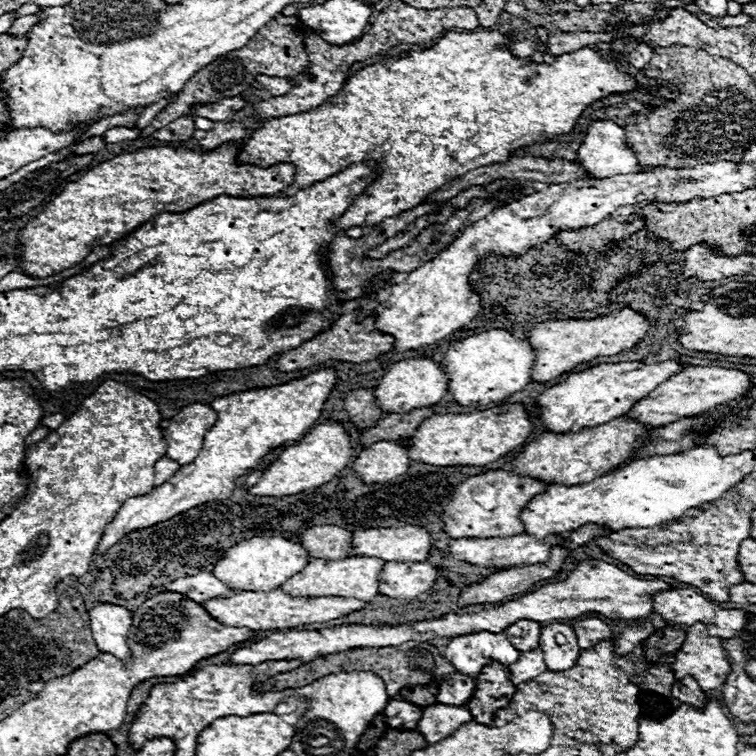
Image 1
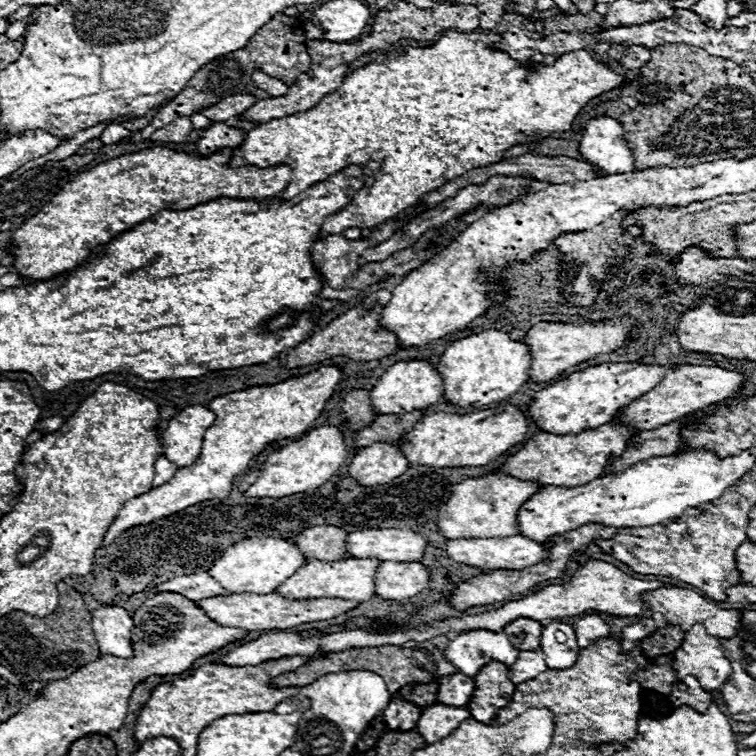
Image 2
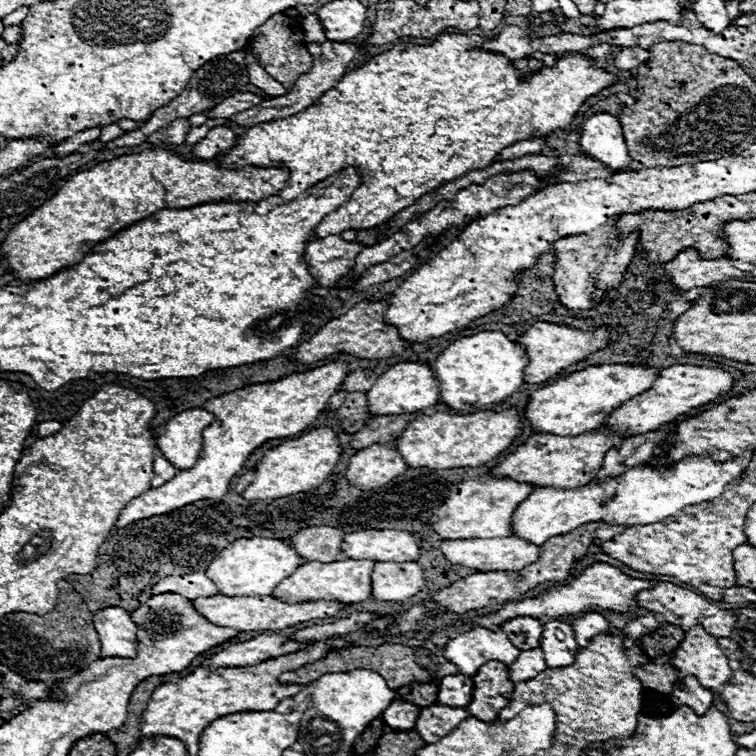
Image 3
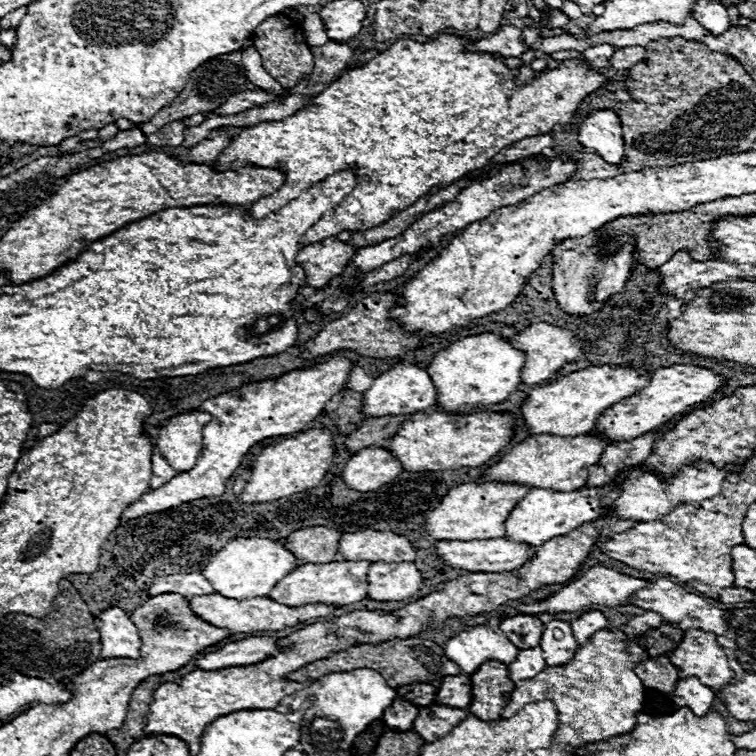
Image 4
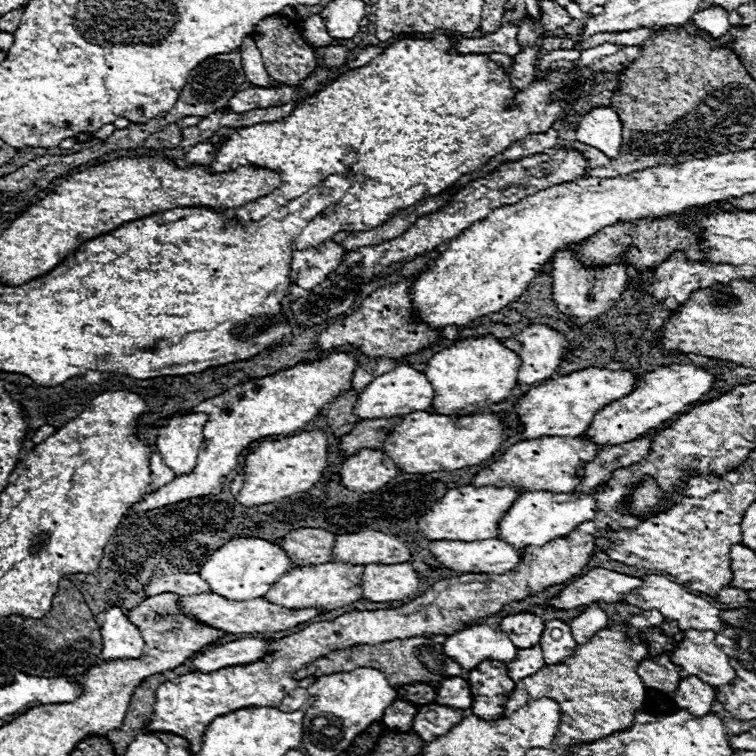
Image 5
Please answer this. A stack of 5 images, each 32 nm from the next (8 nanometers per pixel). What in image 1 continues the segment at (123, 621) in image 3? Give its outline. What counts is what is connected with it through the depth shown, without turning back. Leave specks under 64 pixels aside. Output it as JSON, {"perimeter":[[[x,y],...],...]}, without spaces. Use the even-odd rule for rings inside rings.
{"perimeter":[[[98,604],[90,610],[90,626],[100,652],[112,654],[120,660],[130,658],[128,632],[132,626],[132,614],[116,604]]]}

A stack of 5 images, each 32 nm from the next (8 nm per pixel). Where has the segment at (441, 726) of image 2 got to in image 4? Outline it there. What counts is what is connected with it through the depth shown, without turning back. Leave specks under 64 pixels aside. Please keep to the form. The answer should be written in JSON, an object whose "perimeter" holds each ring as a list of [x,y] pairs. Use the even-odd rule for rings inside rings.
{"perimeter":[[[430,704],[428,708],[420,708],[412,730],[418,732],[426,742],[436,742],[464,718],[466,710],[462,708],[444,708],[440,704]]]}

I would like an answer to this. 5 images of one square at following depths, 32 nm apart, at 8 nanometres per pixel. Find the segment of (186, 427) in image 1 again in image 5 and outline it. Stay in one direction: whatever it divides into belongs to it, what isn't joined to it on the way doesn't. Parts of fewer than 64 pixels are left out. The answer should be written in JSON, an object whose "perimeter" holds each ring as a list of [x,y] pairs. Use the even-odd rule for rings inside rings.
{"perimeter":[[[186,414],[172,418],[168,426],[158,430],[154,450],[164,460],[164,464],[176,472],[176,476],[190,474],[196,468],[206,420],[206,414]]]}

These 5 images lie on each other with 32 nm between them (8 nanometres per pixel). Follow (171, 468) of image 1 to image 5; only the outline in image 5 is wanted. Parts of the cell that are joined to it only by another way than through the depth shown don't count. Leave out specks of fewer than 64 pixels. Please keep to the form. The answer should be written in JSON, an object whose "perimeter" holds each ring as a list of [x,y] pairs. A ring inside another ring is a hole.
{"perimeter":[[[154,454],[150,458],[150,486],[148,486],[148,492],[160,490],[162,486],[170,484],[174,478],[176,478],[176,474],[164,462],[160,462],[158,454]]]}

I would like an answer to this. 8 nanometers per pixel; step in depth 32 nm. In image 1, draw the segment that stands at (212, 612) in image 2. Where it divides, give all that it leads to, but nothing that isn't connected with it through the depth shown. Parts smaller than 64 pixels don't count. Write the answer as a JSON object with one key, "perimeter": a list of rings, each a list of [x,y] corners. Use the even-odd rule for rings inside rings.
{"perimeter":[[[280,590],[272,592],[238,592],[230,598],[212,598],[202,602],[206,612],[224,626],[240,626],[250,630],[288,630],[300,624],[314,624],[314,622],[328,622],[350,614],[354,610],[364,608],[360,600],[340,600],[338,596],[324,596],[324,598],[290,598]]]}

